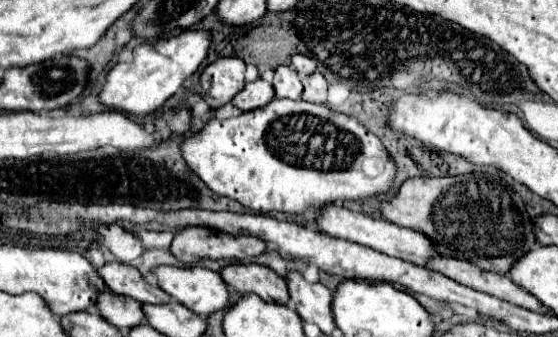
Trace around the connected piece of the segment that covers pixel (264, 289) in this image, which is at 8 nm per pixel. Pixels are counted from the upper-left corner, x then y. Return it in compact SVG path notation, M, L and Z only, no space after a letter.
M231 263L221 269L221 277L227 285L233 285L241 293L255 293L267 303L287 303L287 285L285 279L279 277L273 269L265 265L255 265L255 263Z

